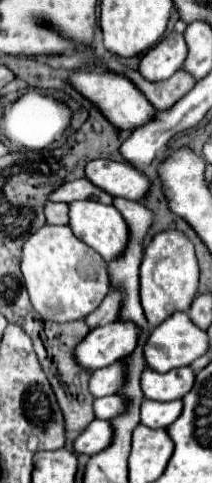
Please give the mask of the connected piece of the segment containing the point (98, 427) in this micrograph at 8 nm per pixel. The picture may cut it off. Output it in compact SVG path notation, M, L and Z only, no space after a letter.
M93 419L87 429L75 439L73 447L75 453L85 453L85 455L95 455L99 451L103 451L113 437L113 429L109 425L109 421L101 421L101 419Z

